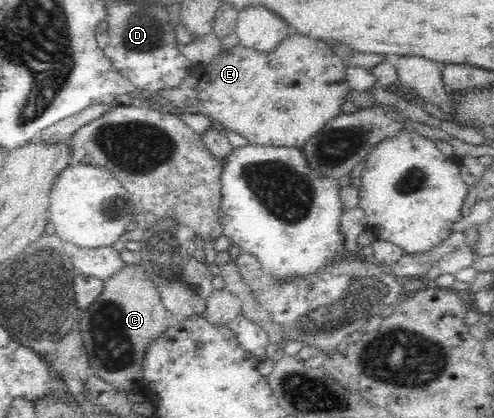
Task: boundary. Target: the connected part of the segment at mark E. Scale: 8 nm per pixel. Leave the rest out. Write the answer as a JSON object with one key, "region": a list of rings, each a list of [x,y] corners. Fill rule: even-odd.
{"region":[[[300,34],[288,36],[286,42],[280,42],[272,52],[258,52],[241,44],[229,50],[222,50],[207,65],[190,65],[186,78],[168,90],[156,90],[153,94],[169,100],[174,106],[181,108],[186,114],[203,114],[213,122],[221,123],[224,128],[238,132],[252,146],[284,146],[301,148],[316,131],[326,122],[332,121],[342,111],[340,106],[349,100],[351,88],[346,82],[346,66],[342,58],[332,54],[328,44],[304,38]]]}

